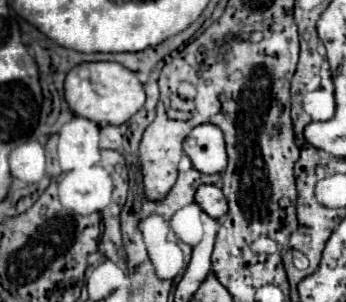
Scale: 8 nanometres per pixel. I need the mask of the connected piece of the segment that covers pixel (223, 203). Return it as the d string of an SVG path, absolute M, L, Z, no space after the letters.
M200 185L196 191L196 203L214 219L220 219L228 213L228 201L218 185Z

